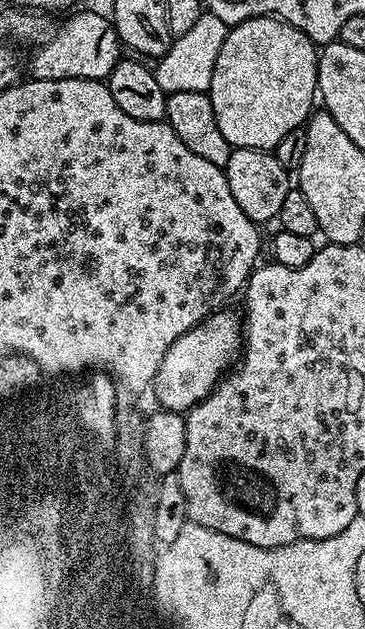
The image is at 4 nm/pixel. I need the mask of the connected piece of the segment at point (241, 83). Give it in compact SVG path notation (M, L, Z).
M273 16L249 18L234 25L228 31L217 56L209 91L217 126L221 126L221 134L225 134L232 148L274 150L281 138L285 138L285 134L289 134L294 128L303 128L317 104L318 65L317 45L297 26Z

